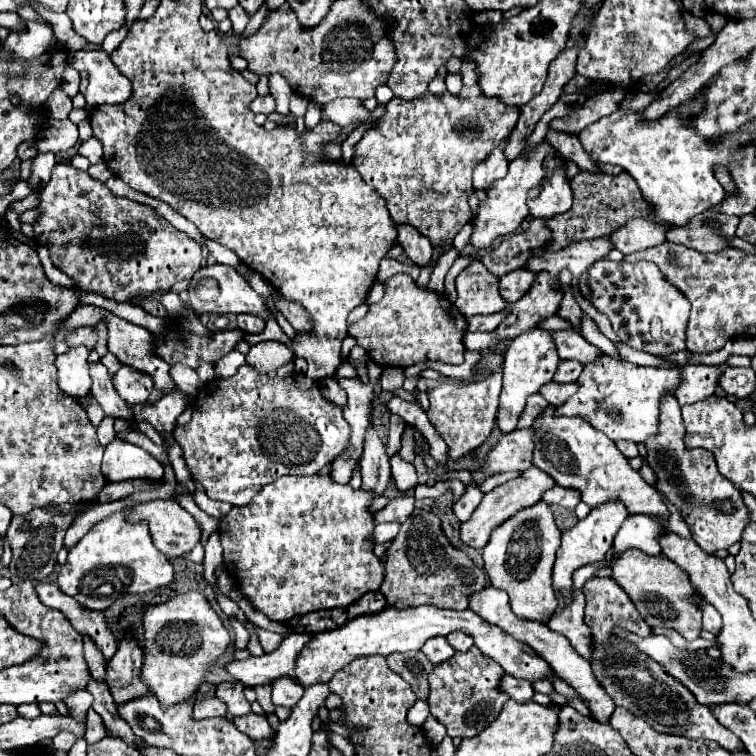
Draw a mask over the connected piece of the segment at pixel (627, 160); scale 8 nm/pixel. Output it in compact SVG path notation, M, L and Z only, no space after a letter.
M698 93L694 99L686 101L658 121L642 121L642 113L618 109L612 115L588 125L580 133L582 147L590 157L594 157L598 163L620 165L636 179L642 199L652 207L654 213L654 217L628 219L620 229L610 233L608 239L616 251L630 255L660 245L666 241L666 233L670 229L688 225L694 215L710 209L724 199L724 189L716 181L712 169L718 165L728 167L730 153L736 153L738 149L716 151L708 145L710 139L702 139L702 135L694 133L694 127L686 125L686 119L700 109L702 95Z

